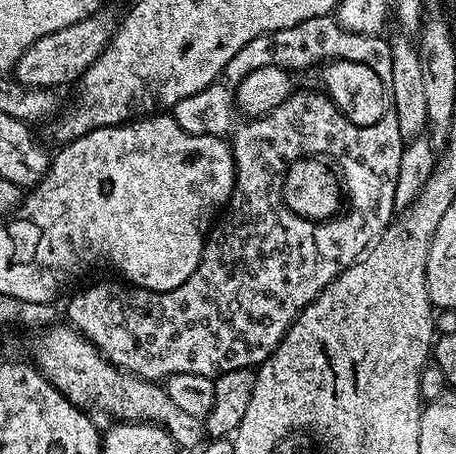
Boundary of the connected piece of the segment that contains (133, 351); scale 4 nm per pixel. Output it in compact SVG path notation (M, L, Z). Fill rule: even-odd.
M295 91L280 106L276 106L266 115L257 118L247 119L246 124L242 124L234 132L232 147L234 150L234 189L230 195L230 200L225 208L221 209L220 215L215 219L206 238L206 245L202 251L202 260L196 266L192 278L171 292L153 292L147 288L136 288L132 284L114 280L102 280L99 284L90 284L86 292L78 292L70 300L70 305L66 308L65 319L69 327L75 332L86 337L111 364L123 372L130 372L133 376L139 376L145 380L155 382L165 381L166 377L172 374L204 374L205 376L216 378L228 370L240 370L241 368L257 369L276 350L276 346L282 341L283 334L290 328L290 323L298 316L299 312L305 310L334 279L344 271L351 268L358 260L362 259L364 253L373 245L374 241L382 235L382 231L387 228L396 215L394 199L396 198L396 174L400 174L400 154L404 147L404 141L400 134L400 126L396 126L396 114L388 110L372 126L357 128L352 122L348 122L342 117L336 105L330 101L329 96L318 92ZM326 156L346 156L342 160L342 172L340 180L344 185L345 195L348 197L350 209L327 220L310 220L298 216L289 208L282 199L282 183L285 180L286 171L290 164L296 163L303 157L327 158Z

